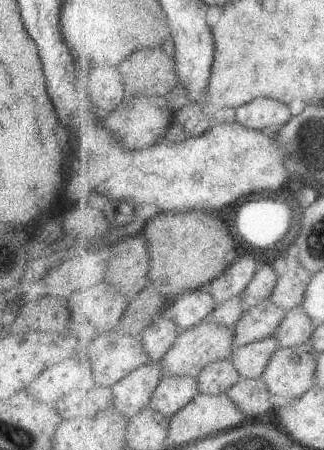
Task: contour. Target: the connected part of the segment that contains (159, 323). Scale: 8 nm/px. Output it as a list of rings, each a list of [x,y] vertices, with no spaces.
[[[155,318],[155,324],[147,328],[145,344],[155,360],[163,360],[169,354],[169,350],[175,346],[177,338],[179,338],[179,326],[175,320]]]

